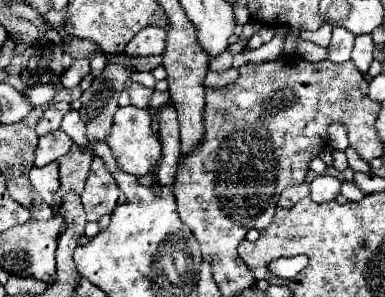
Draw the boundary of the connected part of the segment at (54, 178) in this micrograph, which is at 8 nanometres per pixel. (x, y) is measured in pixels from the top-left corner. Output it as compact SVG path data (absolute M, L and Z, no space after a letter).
M50 162L42 168L32 168L30 170L30 182L38 190L38 194L44 198L46 204L52 204L54 194L58 192L60 180L58 180L58 162Z

